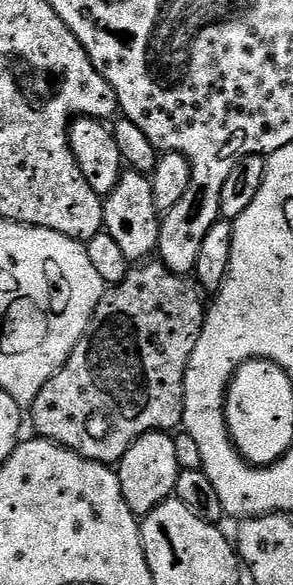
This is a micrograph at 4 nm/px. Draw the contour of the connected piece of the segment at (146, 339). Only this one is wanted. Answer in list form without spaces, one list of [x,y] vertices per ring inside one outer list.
[[[160,260],[130,268],[118,285],[106,288],[99,307],[95,307],[89,330],[79,339],[67,363],[33,400],[33,429],[37,432],[34,434],[75,451],[83,459],[112,466],[143,435],[176,430],[183,419],[189,356],[195,351],[207,312],[201,297],[202,290],[192,276],[172,273]]]

